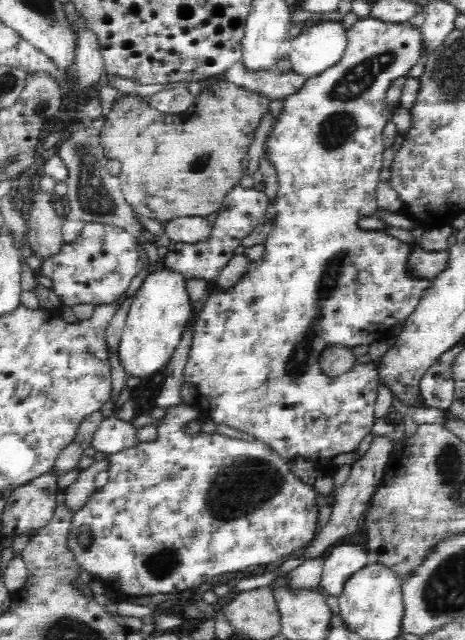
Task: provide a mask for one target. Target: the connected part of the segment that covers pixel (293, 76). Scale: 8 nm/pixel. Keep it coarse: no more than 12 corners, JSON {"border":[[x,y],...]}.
{"border":[[240,59],[220,79],[270,100],[295,93],[307,78],[293,69],[252,70]]}

